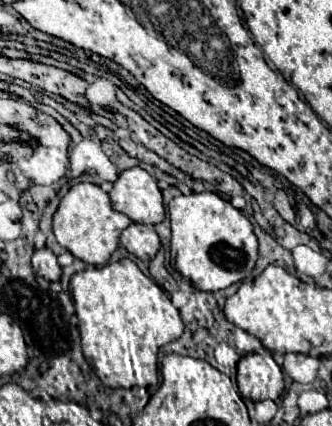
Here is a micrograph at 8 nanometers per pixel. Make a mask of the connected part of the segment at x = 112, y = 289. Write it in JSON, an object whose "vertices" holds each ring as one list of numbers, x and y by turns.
{"vertices":[[121,259,103,267,93,267,75,273,71,277,71,295,79,317,83,355,89,361,89,365,93,365,97,377,107,387,123,387,123,389,145,387,149,393,155,391,159,383,159,375,157,375,159,347,179,339,185,329,179,309,171,303,169,295,153,279,145,277,131,259]]}

